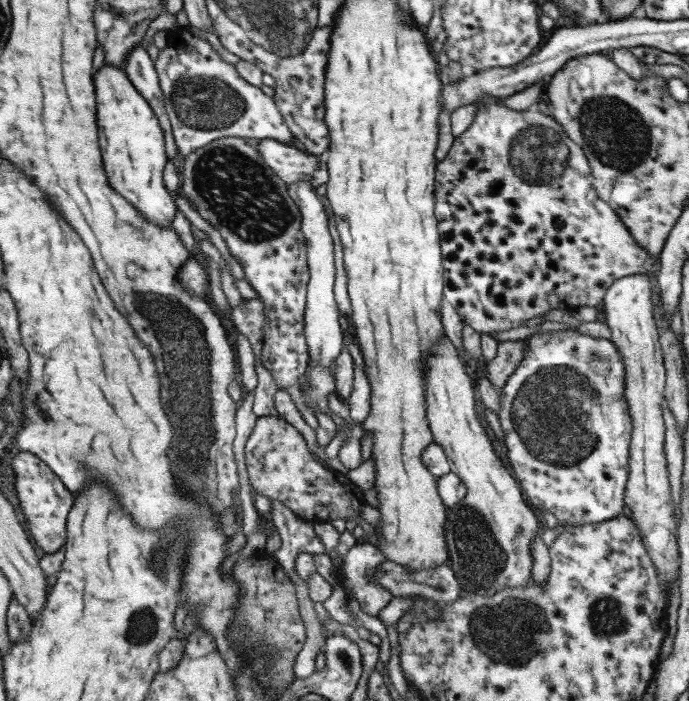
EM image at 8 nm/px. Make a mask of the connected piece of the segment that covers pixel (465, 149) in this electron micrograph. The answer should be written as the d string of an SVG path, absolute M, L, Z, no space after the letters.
M483 94L475 103L477 112L474 121L465 130L464 134L457 136L450 150L443 160L437 162L435 170L435 215L437 230L441 236L441 254L444 268L443 294L450 304L456 309L463 323L468 323L478 333L491 334L502 330L510 330L522 326L531 318L543 316L549 310L573 311L578 307L592 306L602 302L606 291L613 282L631 274L645 274L660 272L660 256L654 257L646 253L634 240L632 233L614 213L614 209L604 202L594 188L594 177L590 174L590 163L576 143L566 136L562 125L554 117L544 116L537 109L530 108L522 112L507 108L500 98Z

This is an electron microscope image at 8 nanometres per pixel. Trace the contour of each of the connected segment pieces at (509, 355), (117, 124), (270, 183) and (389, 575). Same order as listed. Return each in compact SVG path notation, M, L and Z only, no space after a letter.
M526 340L502 341L498 343L496 356L486 364L486 375L497 390L504 386L507 378L524 358Z
M103 65L93 76L95 86L95 102L97 103L97 129L102 163L110 186L121 194L128 202L132 203L140 213L146 215L152 223L164 227L172 224L177 206L164 185L163 170L168 162L165 140L158 117L152 111L146 98L143 98L138 89L126 75L127 72L114 65Z
M222 137L194 150L185 156L182 175L181 189L190 199L192 207L220 231L229 252L242 266L246 280L264 303L266 324L262 328L263 346L260 358L264 368L272 373L278 390L286 390L298 383L299 376L305 374L309 364L304 332L309 268L301 230L301 212L288 194L287 184L266 164L260 151L245 143L244 138Z
M388 560L378 566L371 582L386 587L394 597L422 596L438 604L454 601L463 595L462 587L447 563L413 572L400 563Z

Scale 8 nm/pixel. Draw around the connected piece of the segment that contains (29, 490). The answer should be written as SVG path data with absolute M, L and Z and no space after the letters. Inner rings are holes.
M19 452L12 464L16 474L16 494L26 517L26 526L32 532L38 546L47 554L54 554L67 541L67 517L73 508L74 494L66 488L60 478L38 456Z

